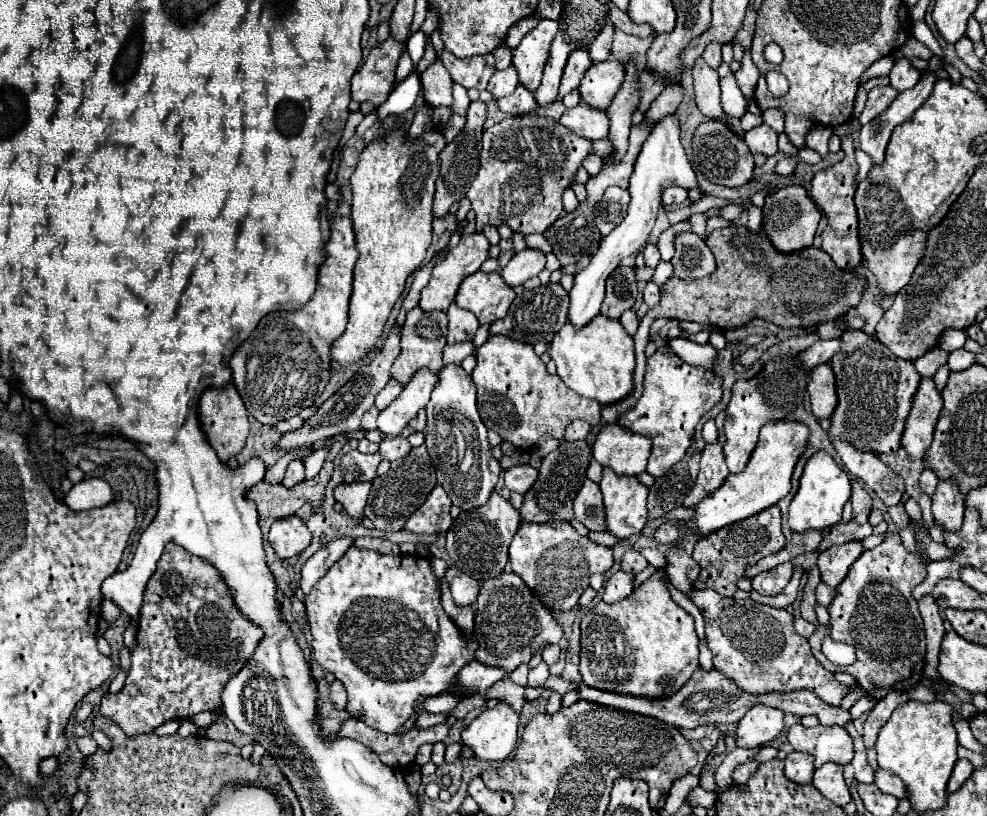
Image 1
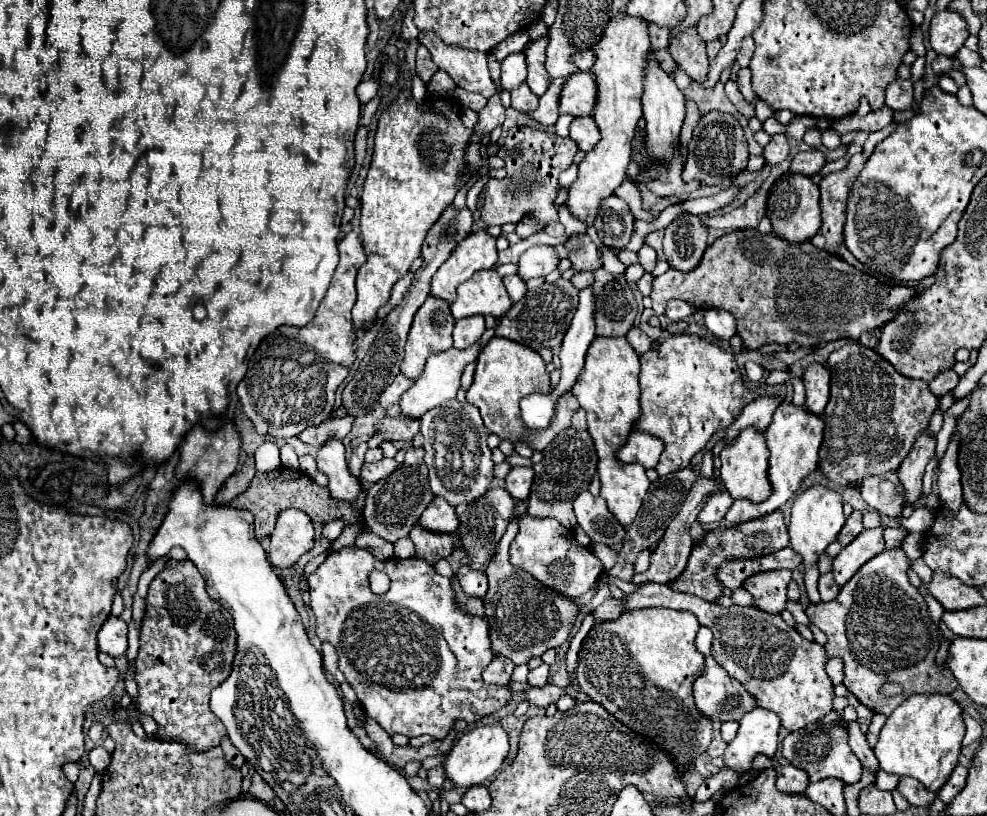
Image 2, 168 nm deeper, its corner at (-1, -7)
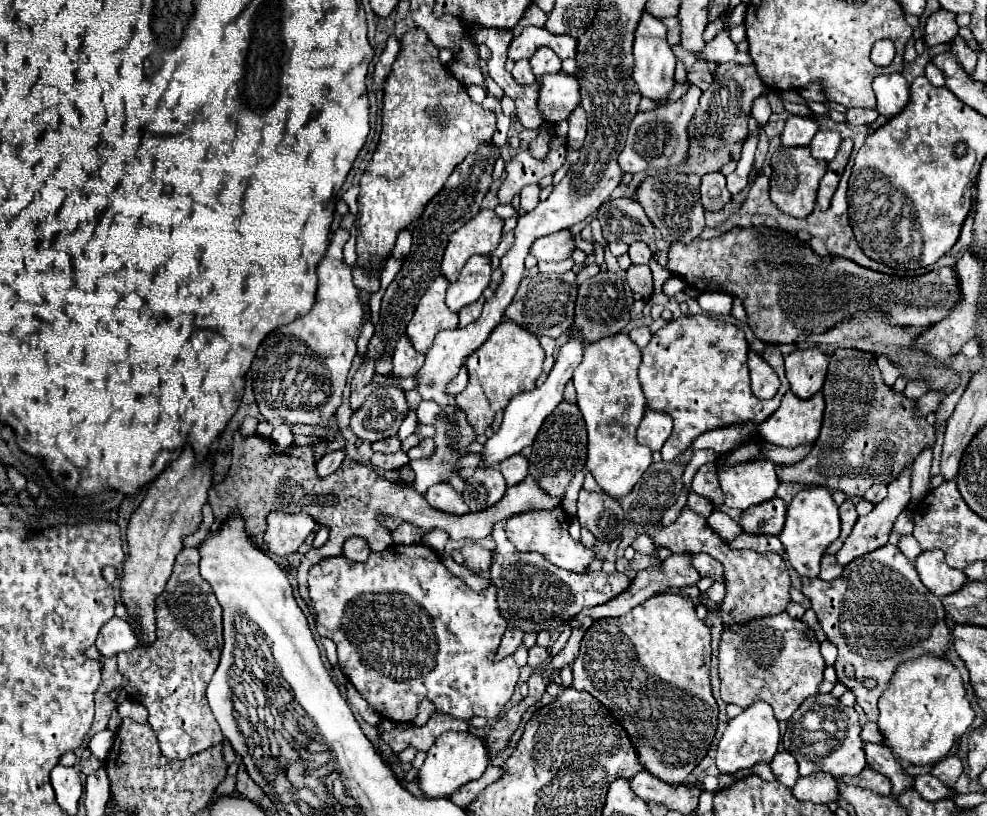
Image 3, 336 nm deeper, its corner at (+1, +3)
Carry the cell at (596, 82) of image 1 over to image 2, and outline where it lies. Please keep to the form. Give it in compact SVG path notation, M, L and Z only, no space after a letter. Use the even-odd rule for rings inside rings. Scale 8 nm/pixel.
M592 71L566 77L562 97L560 97L560 113L572 113L574 117L592 115L592 107L596 107L596 81L592 79Z

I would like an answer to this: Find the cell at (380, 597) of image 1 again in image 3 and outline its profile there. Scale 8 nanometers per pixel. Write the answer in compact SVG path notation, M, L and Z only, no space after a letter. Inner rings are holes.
M414 543L414 545L402 545L396 549L388 549L382 553L370 553L366 563L354 563L346 557L330 557L318 565L312 567L310 577L308 577L308 589L310 589L310 599L316 609L316 631L320 637L328 637L336 643L338 647L338 663L348 677L348 681L356 687L356 691L368 701L368 705L380 713L380 717L398 721L398 723L410 723L416 713L418 713L418 703L426 697L436 705L438 713L450 713L454 717L462 719L472 719L472 717L484 717L484 719L496 719L502 711L502 707L510 701L516 681L518 681L518 665L514 657L506 657L506 661L496 661L496 651L500 645L500 639L506 631L506 619L502 613L498 613L498 603L496 603L496 589L494 585L486 587L486 591L478 593L472 591L462 579L454 577L440 561L440 557L426 545Z

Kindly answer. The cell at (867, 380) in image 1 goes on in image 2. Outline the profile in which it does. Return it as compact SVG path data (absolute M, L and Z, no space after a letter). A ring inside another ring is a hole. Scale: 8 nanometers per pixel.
M856 341L846 343L838 351L834 351L826 367L832 373L832 395L824 411L824 443L820 447L820 469L838 485L860 485L866 475L884 475L888 471L898 469L898 465L908 455L910 447L916 441L916 435L928 427L930 415L938 407L938 399L930 393L926 381L908 379L900 375L892 363L888 363L880 353L868 349Z

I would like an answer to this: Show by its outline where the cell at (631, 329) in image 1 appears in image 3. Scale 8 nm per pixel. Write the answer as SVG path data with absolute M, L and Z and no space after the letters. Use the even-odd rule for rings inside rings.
M642 325L642 327L638 327L638 329L632 329L632 331L630 331L630 339L632 339L640 349L648 345L650 337L652 337L652 333L650 333L650 329L648 329L646 325Z

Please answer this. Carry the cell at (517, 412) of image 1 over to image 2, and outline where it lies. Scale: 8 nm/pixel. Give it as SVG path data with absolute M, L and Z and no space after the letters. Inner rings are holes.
M492 337L488 341L488 345L480 351L478 359L476 359L474 383L466 393L466 401L480 409L484 425L488 427L490 433L496 433L500 439L508 439L512 443L518 443L518 441L530 443L532 449L542 451L544 447L548 447L548 443L552 443L552 439L560 431L570 427L570 419L580 409L580 403L576 401L576 397L570 391L566 391L556 401L556 417L552 417L552 423L546 429L528 431L528 427L524 427L524 421L520 419L518 401L522 397L526 397L526 395L532 395L532 393L550 395L552 387L554 385L550 383L550 377L548 377L548 371L544 367L544 361L534 349L528 349L528 347L520 345L520 343L512 343L512 341L504 339L504 337Z

